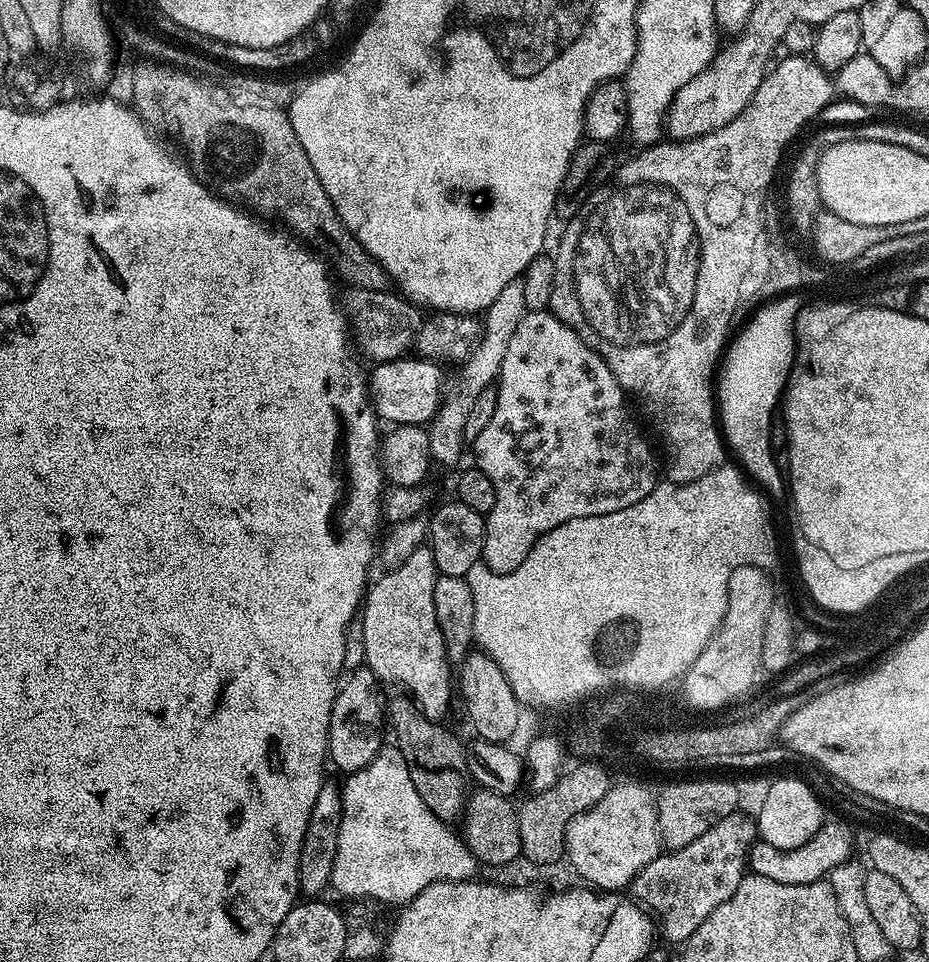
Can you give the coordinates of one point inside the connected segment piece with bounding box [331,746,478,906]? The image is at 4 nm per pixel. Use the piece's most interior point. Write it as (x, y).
(390, 844)

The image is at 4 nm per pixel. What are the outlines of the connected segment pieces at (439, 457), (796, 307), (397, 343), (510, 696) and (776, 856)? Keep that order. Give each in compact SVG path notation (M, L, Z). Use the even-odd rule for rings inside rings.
M520 278L510 281L499 292L498 298L494 298L494 302L490 302L490 306L484 309L478 346L459 365L460 373L457 374L456 381L453 384L451 381L450 387L441 399L436 417L427 425L428 454L435 463L437 460L440 464L456 464L464 452L466 418L469 416L471 408L474 407L474 398L478 398L478 394L482 394L482 390L489 387L499 377L502 358L506 358L506 346L510 346L510 334L514 334L518 322L522 322L524 317L526 305L524 305L522 281L523 279Z
M784 294L781 295L779 298L769 299L767 303L764 304L768 305L766 305L765 308L758 309L757 312L749 318L748 325L746 325L745 328L737 334L737 336L735 333L734 339L731 341L731 343L727 345L726 355L723 357L722 367L719 369L718 372L718 383L715 385L714 388L720 431L726 441L727 447L730 449L731 455L733 452L733 454L736 455L738 459L740 459L740 461L738 461L739 467L743 469L743 471L747 473L747 475L751 477L751 479L755 481L755 483L759 485L759 487L763 489L763 491L767 493L769 497L771 497L770 495L780 496L783 494L783 492L785 495L786 492L786 476L785 473L782 471L781 461L779 464L779 462L776 461L775 454L772 453L772 415L774 415L775 412L777 415L778 409L781 407L782 397L788 387L788 382L794 371L794 365L796 363L796 319L798 318L798 314L800 313L802 307L802 301L799 300L798 296L799 295L796 294Z
M354 288L347 294L349 296L345 300L343 297L342 308L354 337L355 347L361 353L364 351L372 362L401 359L407 353L404 351L413 347L418 327L417 305L409 302L403 295L392 296L391 291Z
M473 650L458 672L458 692L464 695L464 704L468 707L468 716L476 727L480 740L488 740L490 743L507 745L511 736L520 728L520 712L522 705L520 700L510 690L510 682L506 674L498 665L482 650Z
M829 819L802 846L779 848L770 846L770 842L757 839L748 852L748 868L751 875L770 878L773 882L782 882L786 886L806 886L818 884L827 878L834 869L853 859L852 832L840 820Z

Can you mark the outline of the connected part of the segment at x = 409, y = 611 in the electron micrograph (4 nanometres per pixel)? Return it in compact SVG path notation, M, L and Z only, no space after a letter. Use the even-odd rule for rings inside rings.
M431 547L416 548L410 558L387 571L367 589L362 605L366 666L385 685L405 684L413 692L420 711L439 721L448 712L452 692L454 696L454 672L434 610L434 582L438 573Z

